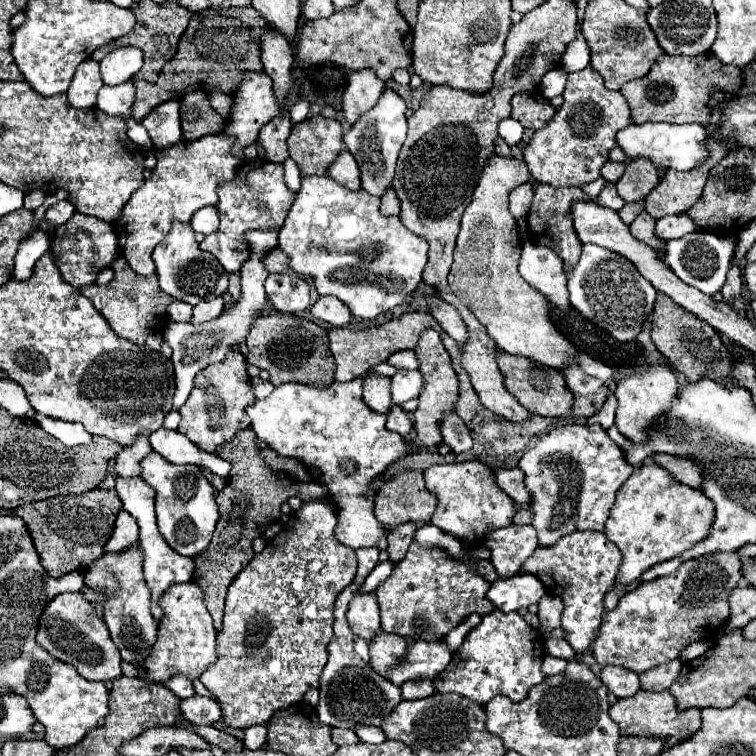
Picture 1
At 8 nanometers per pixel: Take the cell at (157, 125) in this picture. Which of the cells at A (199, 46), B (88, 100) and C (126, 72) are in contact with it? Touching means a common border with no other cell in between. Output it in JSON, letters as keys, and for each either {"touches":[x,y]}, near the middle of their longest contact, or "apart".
{"A":{"touches":[158,106]},"B":"apart","C":"apart"}

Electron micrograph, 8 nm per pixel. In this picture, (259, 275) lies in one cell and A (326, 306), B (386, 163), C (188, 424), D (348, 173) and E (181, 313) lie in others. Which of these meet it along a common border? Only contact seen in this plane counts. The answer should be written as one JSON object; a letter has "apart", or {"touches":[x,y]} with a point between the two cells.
{"A":"apart","B":"apart","C":{"touches":[201,369]},"D":"apart","E":{"touches":[178,321]}}

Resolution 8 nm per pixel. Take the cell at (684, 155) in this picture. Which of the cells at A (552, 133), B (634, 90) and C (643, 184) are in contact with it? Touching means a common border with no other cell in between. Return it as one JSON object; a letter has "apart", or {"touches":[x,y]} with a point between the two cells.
{"A":{"touches":[620,130]},"B":{"touches":[671,123]},"C":{"touches":[646,158]}}

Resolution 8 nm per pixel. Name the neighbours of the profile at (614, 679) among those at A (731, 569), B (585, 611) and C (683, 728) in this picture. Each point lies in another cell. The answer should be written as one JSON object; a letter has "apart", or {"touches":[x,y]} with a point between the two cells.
{"A":{"touches":[622,666]},"B":"apart","C":{"touches":[630,696]}}

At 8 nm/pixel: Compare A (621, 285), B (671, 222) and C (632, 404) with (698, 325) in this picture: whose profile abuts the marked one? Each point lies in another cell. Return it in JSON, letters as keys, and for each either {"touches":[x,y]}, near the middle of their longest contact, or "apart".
{"A":{"touches":[653,307]},"B":"apart","C":{"touches":[671,366]}}

